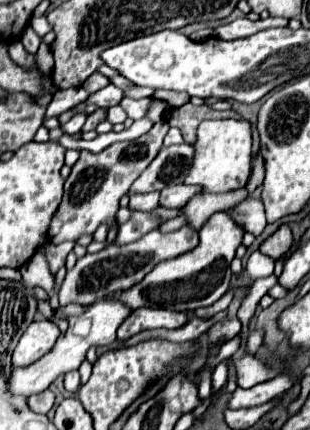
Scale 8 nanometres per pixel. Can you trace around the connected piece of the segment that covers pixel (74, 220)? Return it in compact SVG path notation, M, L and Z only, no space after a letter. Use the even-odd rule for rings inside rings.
M163 119L155 123L149 133L141 135L135 141L113 143L111 147L99 153L91 153L85 149L79 151L79 159L65 181L63 201L51 219L51 227L49 227L51 243L77 241L81 235L93 235L95 229L103 223L109 227L117 227L117 211L119 211L121 197L129 191L133 181L155 159L167 131L169 131L169 123ZM115 175L121 175L121 181L115 181Z

